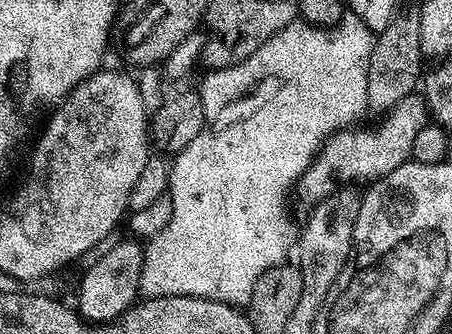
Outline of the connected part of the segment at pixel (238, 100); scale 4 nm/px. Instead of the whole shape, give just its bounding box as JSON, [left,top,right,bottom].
[140,21,374,305]

